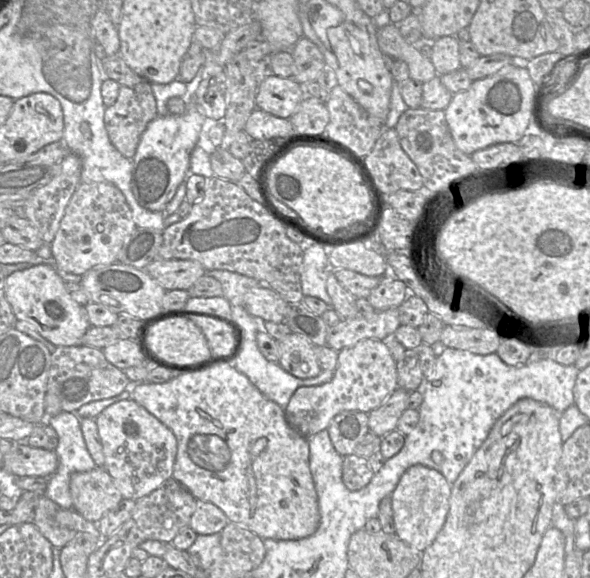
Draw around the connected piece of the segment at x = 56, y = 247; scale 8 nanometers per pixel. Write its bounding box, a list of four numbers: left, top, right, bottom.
[50,183,136,276]

